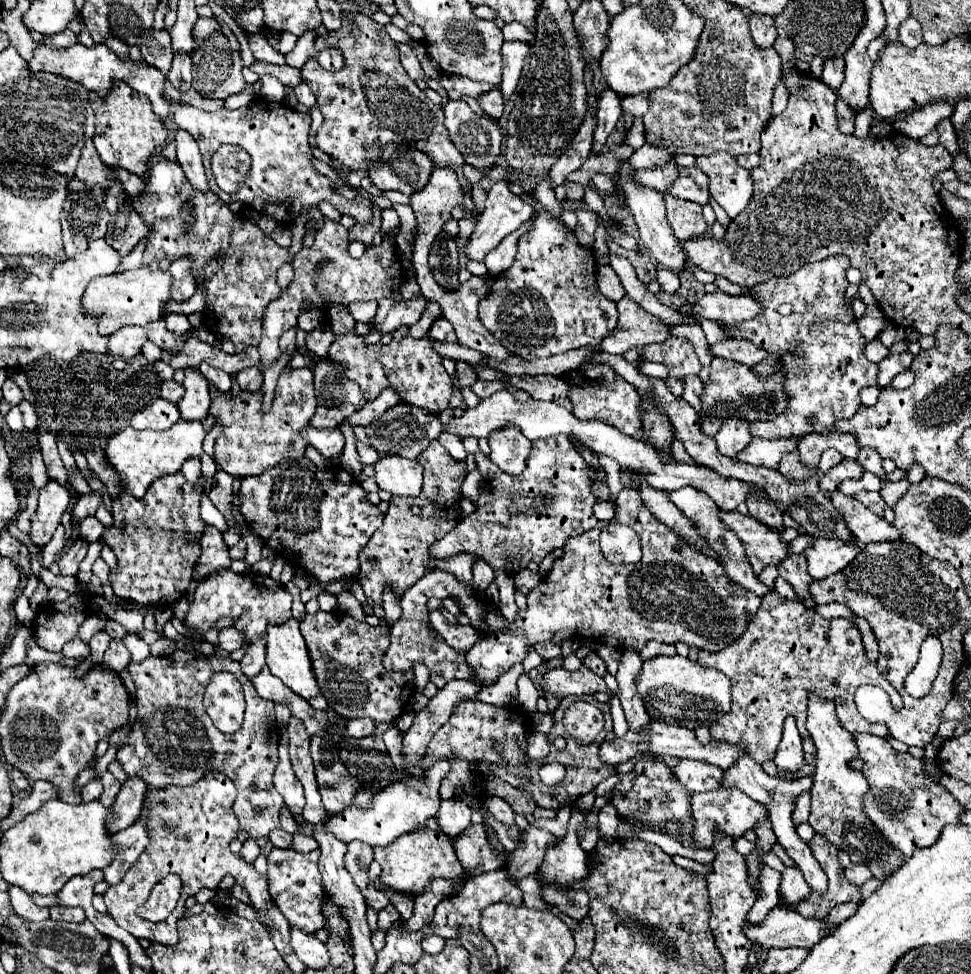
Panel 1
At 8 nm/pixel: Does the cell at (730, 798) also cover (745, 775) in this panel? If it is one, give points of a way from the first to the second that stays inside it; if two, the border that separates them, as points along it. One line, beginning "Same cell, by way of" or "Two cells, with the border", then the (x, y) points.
Two cells, with the border (721, 786), (725, 788), (738, 787), (738, 789), (744, 791), (754, 801), (759, 801), (762, 805), (765, 805), (769, 813), (769, 819)

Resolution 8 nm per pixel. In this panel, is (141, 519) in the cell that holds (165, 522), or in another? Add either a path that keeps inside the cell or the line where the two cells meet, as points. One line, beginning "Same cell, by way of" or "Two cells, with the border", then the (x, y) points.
Same cell, by way of (153, 522)

